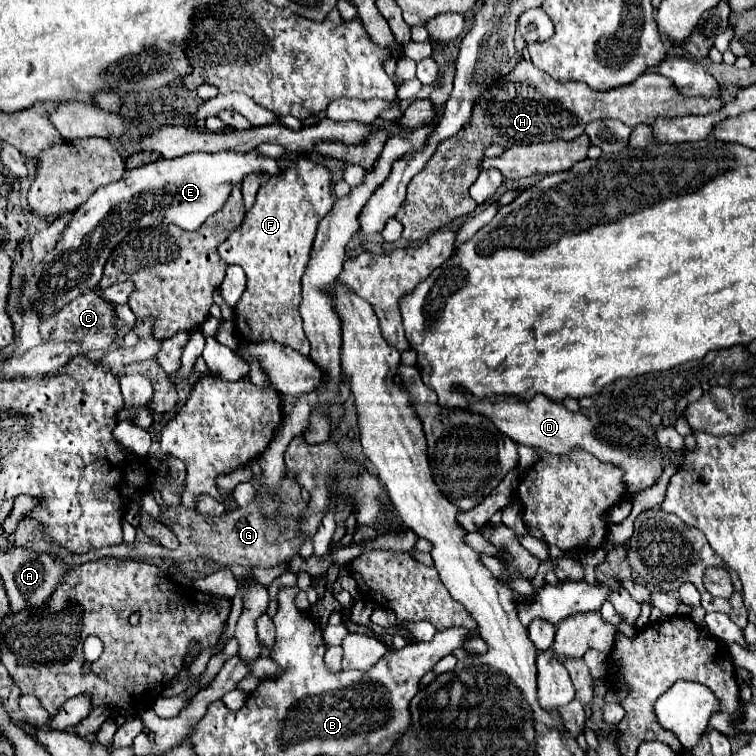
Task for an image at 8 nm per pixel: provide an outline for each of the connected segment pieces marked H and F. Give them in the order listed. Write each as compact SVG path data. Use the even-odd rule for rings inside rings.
M522 60L508 76L498 80L488 92L474 104L470 122L460 128L456 136L442 140L428 160L428 164L410 180L408 194L396 220L404 226L402 238L408 242L424 240L426 236L446 228L456 218L468 216L476 210L476 202L468 194L484 160L484 150L490 144L510 148L512 144L536 144L548 140L574 140L584 134L584 128L592 120L618 118L630 128L638 124L652 124L658 116L674 118L686 114L710 114L724 106L722 96L682 96L664 76L648 72L638 76L632 84L614 88L612 92L592 92L584 82L556 82L546 72L534 68L532 62Z
M298 156L278 176L270 176L258 190L252 210L242 226L232 232L218 252L226 264L238 264L248 278L246 290L236 304L236 330L250 342L278 342L302 354L310 352L310 342L302 328L298 312L302 294L300 280L308 264L310 246L316 236L318 222L330 212L332 172L314 164L306 156Z

